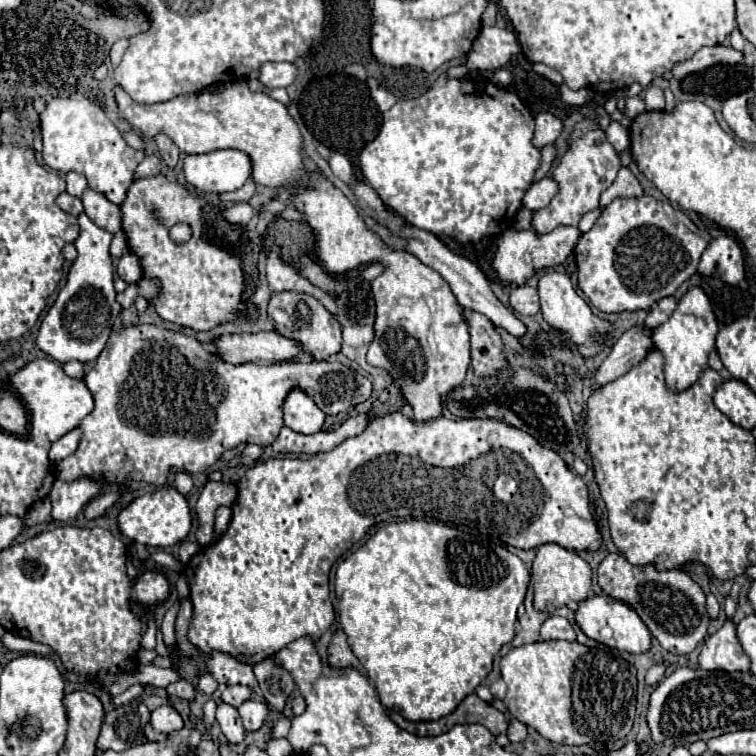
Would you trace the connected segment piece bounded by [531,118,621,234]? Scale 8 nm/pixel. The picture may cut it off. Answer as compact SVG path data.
M589 118L577 122L569 134L567 150L559 156L557 166L553 166L549 172L549 176L557 182L559 190L549 202L549 206L533 212L531 228L537 234L549 234L559 226L577 226L585 212L599 206L599 196L613 184L619 168L621 168L619 154L607 142L605 130L595 120Z

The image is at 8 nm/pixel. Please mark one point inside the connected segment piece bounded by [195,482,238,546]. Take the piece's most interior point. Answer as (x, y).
(215, 494)

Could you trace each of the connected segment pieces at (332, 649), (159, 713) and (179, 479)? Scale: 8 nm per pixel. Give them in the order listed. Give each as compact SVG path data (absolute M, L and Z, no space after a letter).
M337 630L337 634L333 636L333 640L329 644L329 664L333 664L335 668L345 668L345 666L359 664L359 660L351 652L351 646L349 646L343 630Z
M163 704L151 712L151 726L157 732L171 734L171 732L183 728L183 720L175 708L171 708L169 704Z
M177 472L177 474L175 474L175 486L177 486L177 490L179 490L181 494L187 494L187 492L191 490L191 486L193 486L191 476L189 476L187 472Z

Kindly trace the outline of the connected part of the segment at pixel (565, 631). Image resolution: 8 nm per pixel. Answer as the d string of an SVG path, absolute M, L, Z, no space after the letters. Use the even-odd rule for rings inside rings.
M549 616L541 626L541 638L543 640L575 640L573 626L567 622L567 618L561 616Z

